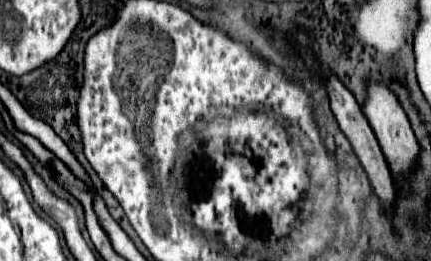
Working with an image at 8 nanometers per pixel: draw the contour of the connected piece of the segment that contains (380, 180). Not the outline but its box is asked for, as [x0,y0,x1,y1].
[325,74,395,208]

